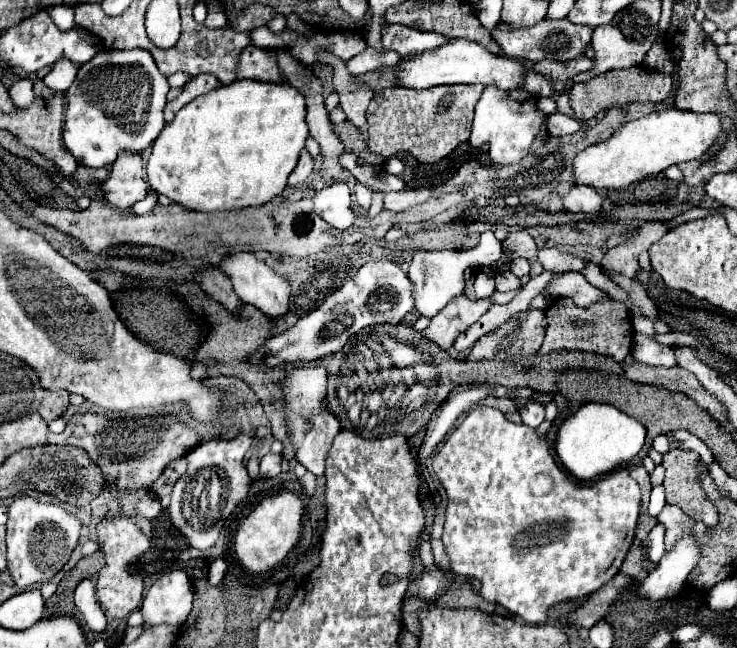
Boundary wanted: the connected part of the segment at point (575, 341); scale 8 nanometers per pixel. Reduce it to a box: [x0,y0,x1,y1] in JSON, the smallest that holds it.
[539,297,633,363]

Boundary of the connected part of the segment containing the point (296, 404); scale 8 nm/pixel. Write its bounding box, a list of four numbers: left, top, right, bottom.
[281,365,341,477]

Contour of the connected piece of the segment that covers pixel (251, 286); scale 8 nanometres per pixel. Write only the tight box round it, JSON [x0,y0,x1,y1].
[221,253,291,319]

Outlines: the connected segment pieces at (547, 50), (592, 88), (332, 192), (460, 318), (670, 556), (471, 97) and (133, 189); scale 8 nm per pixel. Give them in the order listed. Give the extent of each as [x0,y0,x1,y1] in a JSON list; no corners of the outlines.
[[491,19,593,63],[569,67,673,119],[315,181,355,229],[423,295,491,351],[637,535,701,601],[367,85,483,163],[101,153,147,209]]

